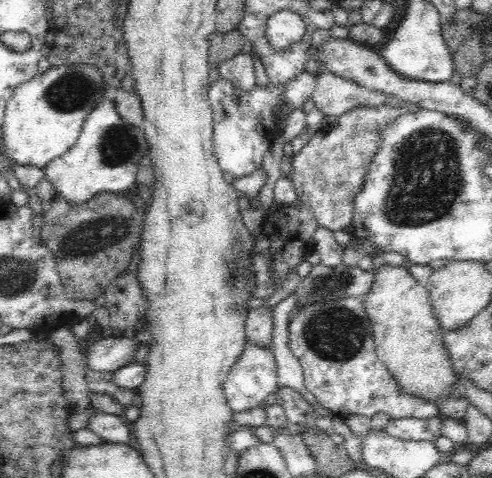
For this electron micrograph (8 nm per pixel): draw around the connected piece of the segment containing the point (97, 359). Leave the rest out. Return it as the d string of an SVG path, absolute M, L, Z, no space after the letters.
M110 337L89 341L84 347L86 368L96 372L115 372L132 362L134 354L143 344L143 339L135 337Z

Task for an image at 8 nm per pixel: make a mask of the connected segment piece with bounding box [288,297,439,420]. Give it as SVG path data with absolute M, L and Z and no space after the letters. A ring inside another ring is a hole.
M345 298L320 300L291 313L288 324L288 346L296 356L302 367L304 386L309 392L309 398L322 404L324 408L332 410L335 415L374 416L376 412L385 412L392 420L400 418L432 418L439 414L438 407L422 400L417 396L410 396L399 387L395 378L388 372L384 363L377 356L375 342L368 315L364 310L363 299Z

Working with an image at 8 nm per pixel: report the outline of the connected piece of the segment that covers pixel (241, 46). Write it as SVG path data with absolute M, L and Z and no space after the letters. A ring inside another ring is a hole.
M238 27L226 34L214 32L209 41L209 66L218 69L224 60L230 60L245 50L246 42Z

